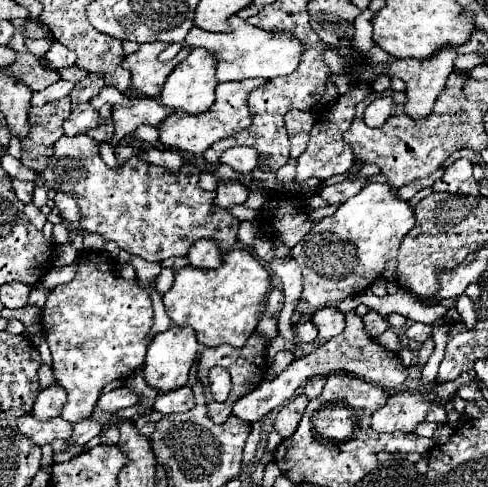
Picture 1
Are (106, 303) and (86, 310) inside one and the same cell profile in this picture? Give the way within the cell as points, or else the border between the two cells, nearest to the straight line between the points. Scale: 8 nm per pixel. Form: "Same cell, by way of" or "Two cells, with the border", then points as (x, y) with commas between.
Same cell, by way of (96, 307)

